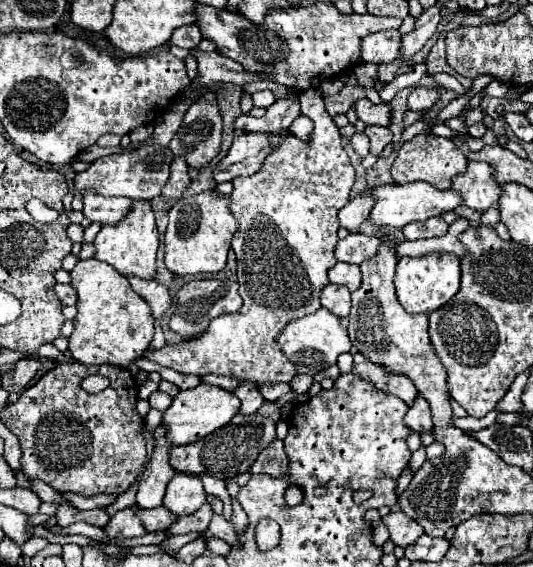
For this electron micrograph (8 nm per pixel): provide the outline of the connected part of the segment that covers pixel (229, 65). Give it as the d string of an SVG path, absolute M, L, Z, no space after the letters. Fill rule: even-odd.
M198 52L196 60L198 60L198 72L200 72L200 82L196 82L196 88L212 86L214 82L230 82L230 84L244 86L258 80L272 80L270 74L252 74L244 70L238 62L218 52L206 52L206 54Z

